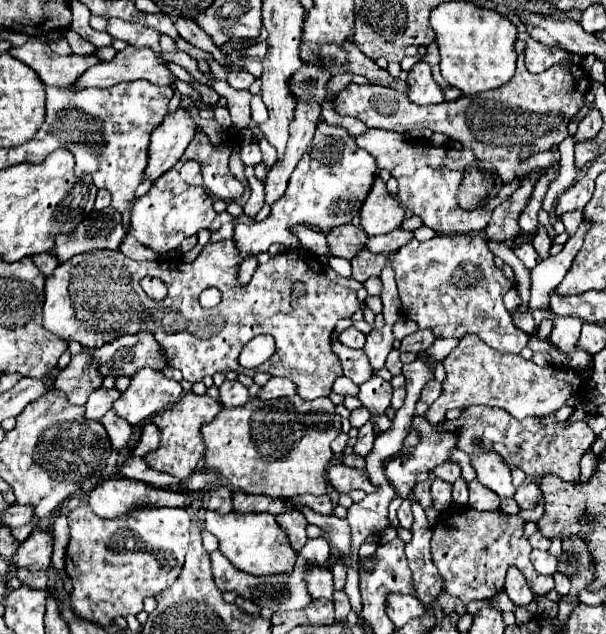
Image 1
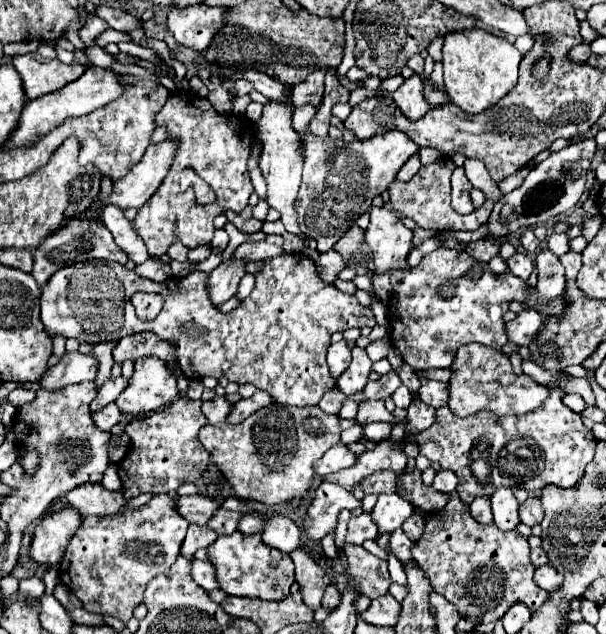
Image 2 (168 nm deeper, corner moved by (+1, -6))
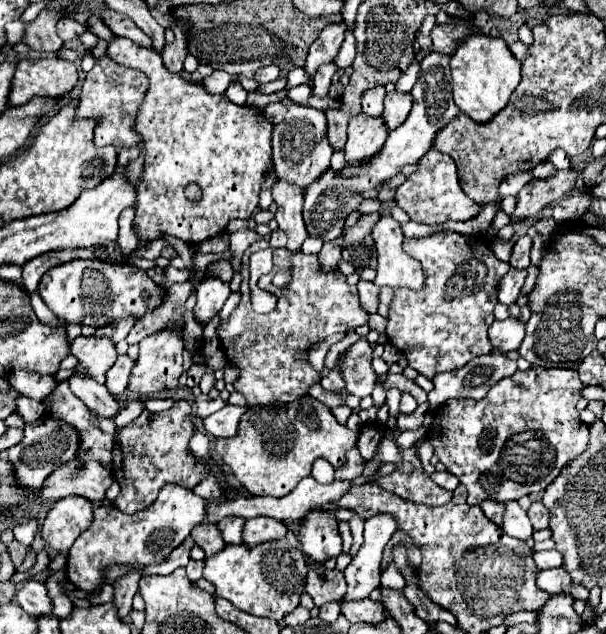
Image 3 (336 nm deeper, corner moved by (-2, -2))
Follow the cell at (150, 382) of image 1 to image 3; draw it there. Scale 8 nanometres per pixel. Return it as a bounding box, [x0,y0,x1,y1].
[127,330,183,398]

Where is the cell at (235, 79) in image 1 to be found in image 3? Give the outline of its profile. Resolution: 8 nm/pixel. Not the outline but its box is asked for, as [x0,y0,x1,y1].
[253,66,279,84]

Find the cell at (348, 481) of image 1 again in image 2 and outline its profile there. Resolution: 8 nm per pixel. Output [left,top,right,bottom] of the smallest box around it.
[302,482,360,542]

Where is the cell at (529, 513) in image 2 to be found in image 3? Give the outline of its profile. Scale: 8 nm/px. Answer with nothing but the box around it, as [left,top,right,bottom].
[527,502,549,530]

